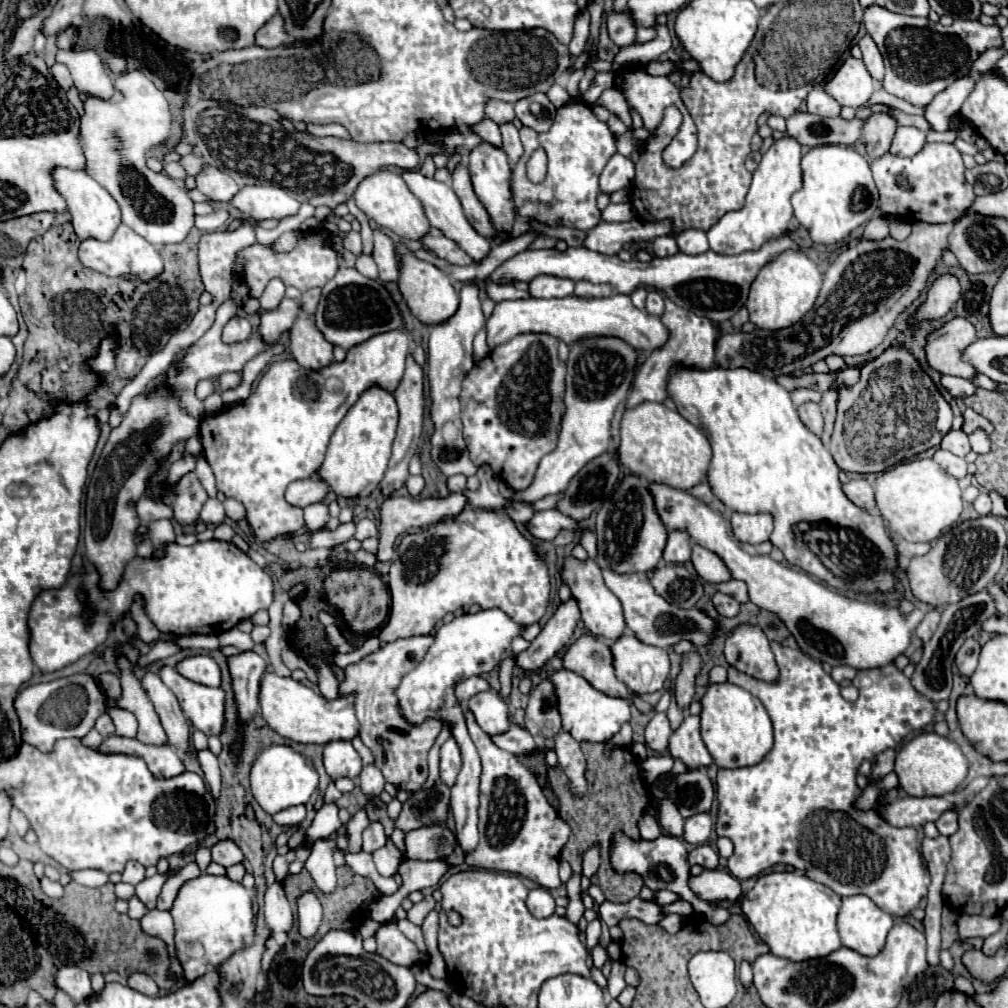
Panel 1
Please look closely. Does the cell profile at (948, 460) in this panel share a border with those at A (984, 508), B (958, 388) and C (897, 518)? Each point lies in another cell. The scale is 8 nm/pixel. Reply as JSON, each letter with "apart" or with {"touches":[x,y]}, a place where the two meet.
{"A":"apart","B":"apart","C":{"touches":[943,469]}}

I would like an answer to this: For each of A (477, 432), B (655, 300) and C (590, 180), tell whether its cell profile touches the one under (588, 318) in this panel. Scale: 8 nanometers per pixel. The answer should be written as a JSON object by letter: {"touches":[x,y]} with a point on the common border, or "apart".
{"A":{"touches":[534,333]},"B":{"touches":[651,313]},"C":"apart"}

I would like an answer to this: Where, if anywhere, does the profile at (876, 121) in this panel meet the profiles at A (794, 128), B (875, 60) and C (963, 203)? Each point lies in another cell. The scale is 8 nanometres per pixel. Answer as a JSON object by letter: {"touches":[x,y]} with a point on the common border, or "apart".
{"A":{"touches":[861,130]},"B":"apart","C":{"touches":[880,156]}}

